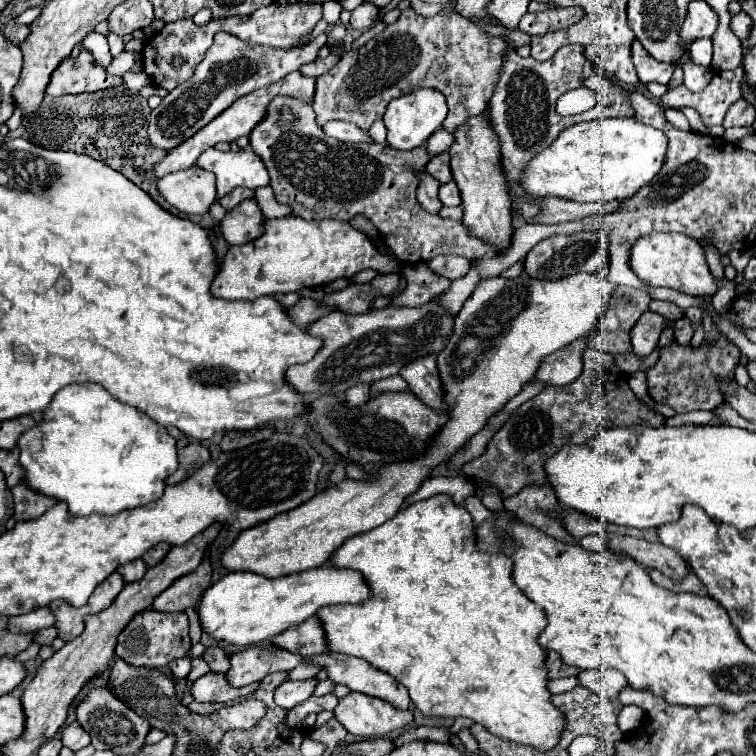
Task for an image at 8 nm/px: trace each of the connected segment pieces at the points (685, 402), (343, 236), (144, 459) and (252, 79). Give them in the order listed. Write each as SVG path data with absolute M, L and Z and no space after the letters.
M725 336L715 342L713 346L679 346L677 342L669 344L667 348L661 348L659 362L647 370L647 382L649 382L649 394L657 404L671 406L677 414L691 412L691 410L713 410L717 404L723 402L721 392L717 388L717 378L731 378L733 370L739 364L739 348L731 344Z
M293 216L263 222L265 232L251 244L231 246L213 278L211 294L225 300L255 300L279 292L299 292L301 288L325 286L337 278L349 278L373 268L389 272L391 260L381 254L369 238L341 220L299 220Z
M71 384L61 388L43 412L43 422L23 432L17 446L27 486L43 496L65 502L71 516L89 516L93 512L117 514L159 500L165 488L163 478L177 470L177 448L167 428L153 424L145 412L139 412L139 408L115 400L99 384Z
M219 32L215 36L215 42L211 50L207 50L205 60L197 66L191 80L179 84L175 90L171 90L163 102L151 112L149 118L149 138L151 144L155 144L161 150L171 150L179 146L183 140L199 132L203 126L207 126L215 116L219 116L223 110L227 110L237 98L245 96L247 92L253 92L257 88L263 88L289 72L299 70L303 64L313 62L318 56L321 46L327 43L325 33L317 36L317 39L293 50L277 50L269 46L251 46L247 42L241 42L239 38Z

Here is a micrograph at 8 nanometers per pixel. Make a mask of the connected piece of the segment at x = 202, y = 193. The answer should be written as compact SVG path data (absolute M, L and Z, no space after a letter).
M195 166L163 176L157 182L157 190L173 208L185 214L205 214L217 200L215 176Z

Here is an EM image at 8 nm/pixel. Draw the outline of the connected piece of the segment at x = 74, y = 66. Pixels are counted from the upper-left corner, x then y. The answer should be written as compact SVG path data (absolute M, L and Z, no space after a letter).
M82 49L75 60L69 56L63 64L59 64L59 68L51 74L51 82L45 94L57 98L63 94L97 92L121 84L123 82L119 76L109 76L105 68L95 62L93 54Z

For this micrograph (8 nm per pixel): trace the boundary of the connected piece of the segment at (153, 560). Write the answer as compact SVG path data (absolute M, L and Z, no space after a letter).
M157 544L155 548L147 550L147 552L141 556L141 560L151 568L151 566L159 564L159 562L167 556L167 552L169 552L169 550L171 550L171 546L169 546L169 544Z

